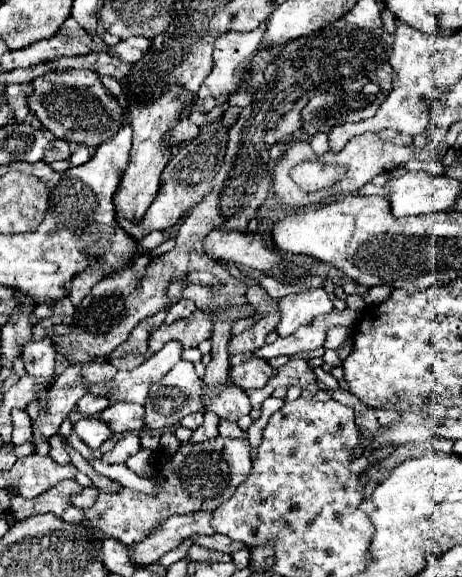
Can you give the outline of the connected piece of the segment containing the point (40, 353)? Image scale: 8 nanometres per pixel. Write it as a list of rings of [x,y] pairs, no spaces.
[[[49,338],[41,342],[29,342],[23,348],[23,362],[31,378],[53,378],[55,376],[55,348]]]

